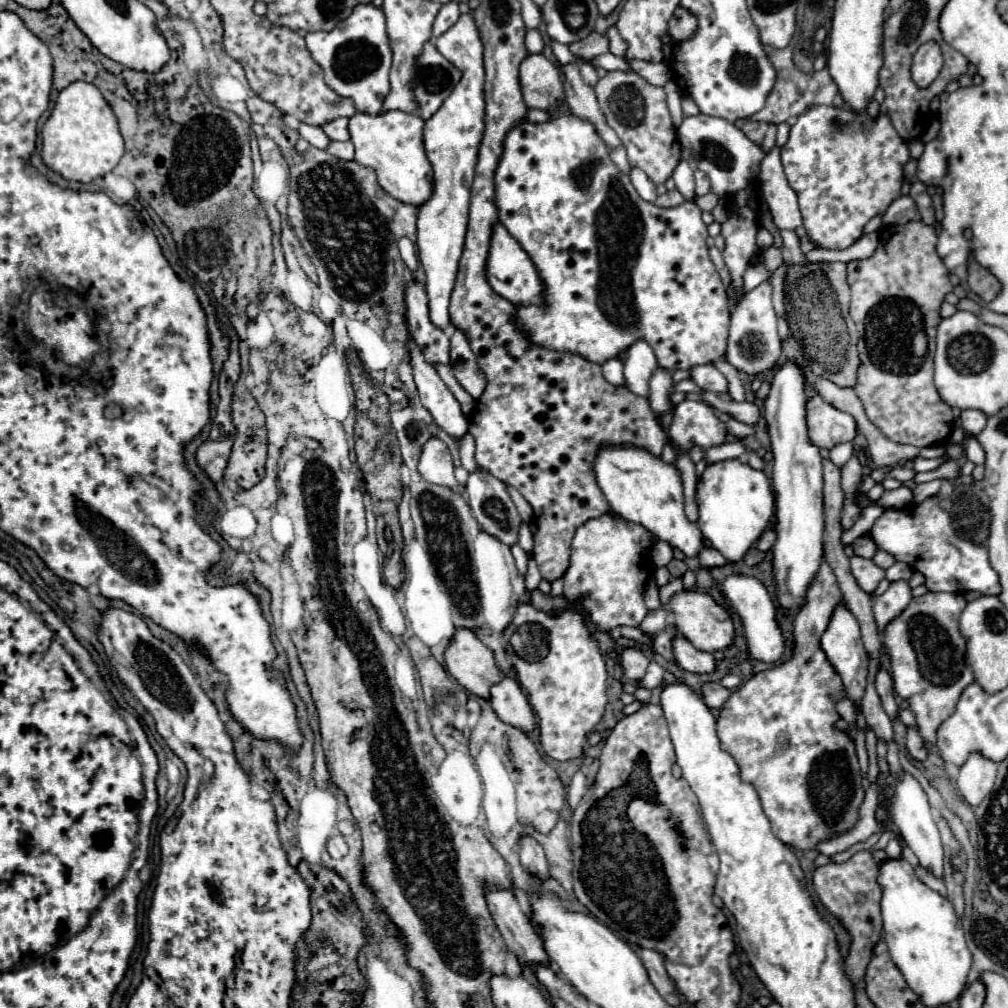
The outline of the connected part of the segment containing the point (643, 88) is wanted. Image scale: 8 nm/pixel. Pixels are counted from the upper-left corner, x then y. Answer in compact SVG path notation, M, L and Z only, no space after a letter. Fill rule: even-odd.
M607 72L607 76L595 84L595 94L607 124L617 132L627 150L629 164L641 168L653 184L667 182L681 160L681 144L673 130L665 90L649 84L637 72Z

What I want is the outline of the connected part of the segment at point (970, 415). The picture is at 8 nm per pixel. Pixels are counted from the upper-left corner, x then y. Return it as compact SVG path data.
M963 410L961 412L961 426L963 426L965 434L969 434L969 436L979 434L979 430L983 430L985 422L987 422L987 416L979 414L979 410Z

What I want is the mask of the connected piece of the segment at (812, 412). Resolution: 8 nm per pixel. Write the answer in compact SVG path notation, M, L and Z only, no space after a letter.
M813 396L807 402L807 434L811 444L817 448L831 450L837 444L853 442L857 428L855 420L841 410L835 410L831 404L823 402L823 398Z

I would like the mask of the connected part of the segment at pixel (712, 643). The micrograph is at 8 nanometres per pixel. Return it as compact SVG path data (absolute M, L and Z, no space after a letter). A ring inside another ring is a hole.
M679 592L669 602L671 612L675 614L675 626L677 630L697 648L703 652L717 652L731 648L735 642L735 624L729 616L729 612L719 606L709 594L705 592Z

